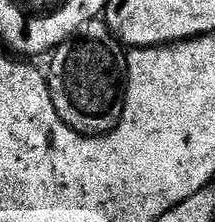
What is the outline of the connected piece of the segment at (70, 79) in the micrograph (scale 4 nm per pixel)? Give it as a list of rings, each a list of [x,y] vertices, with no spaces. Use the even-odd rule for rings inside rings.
[[[102,18],[91,20],[73,38],[66,39],[50,59],[47,84],[64,125],[79,135],[107,135],[119,126],[127,85],[127,60],[124,48]]]

